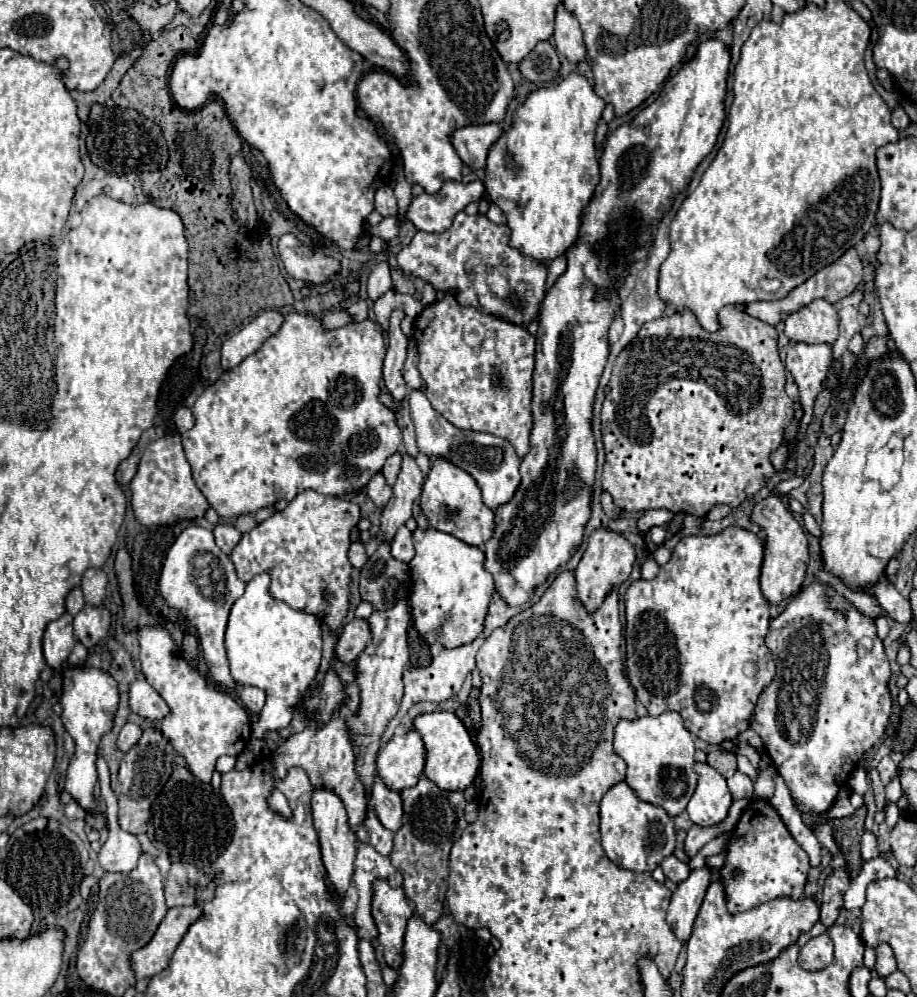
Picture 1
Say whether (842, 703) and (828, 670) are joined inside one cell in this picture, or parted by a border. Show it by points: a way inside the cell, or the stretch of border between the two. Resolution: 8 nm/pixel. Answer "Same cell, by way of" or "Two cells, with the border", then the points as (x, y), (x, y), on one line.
Same cell, by way of (836, 686)

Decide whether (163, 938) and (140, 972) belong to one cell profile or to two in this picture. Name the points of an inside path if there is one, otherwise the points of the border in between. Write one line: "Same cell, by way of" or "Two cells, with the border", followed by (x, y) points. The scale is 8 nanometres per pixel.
Same cell, by way of (151, 957)

